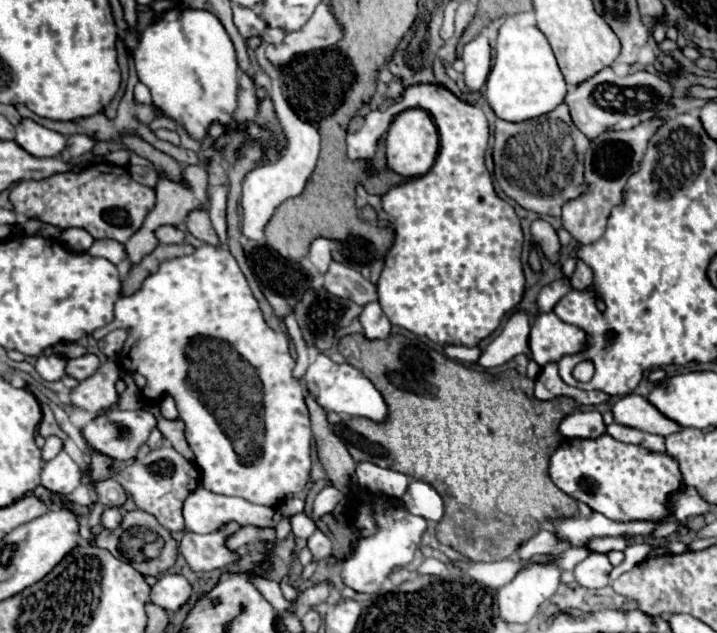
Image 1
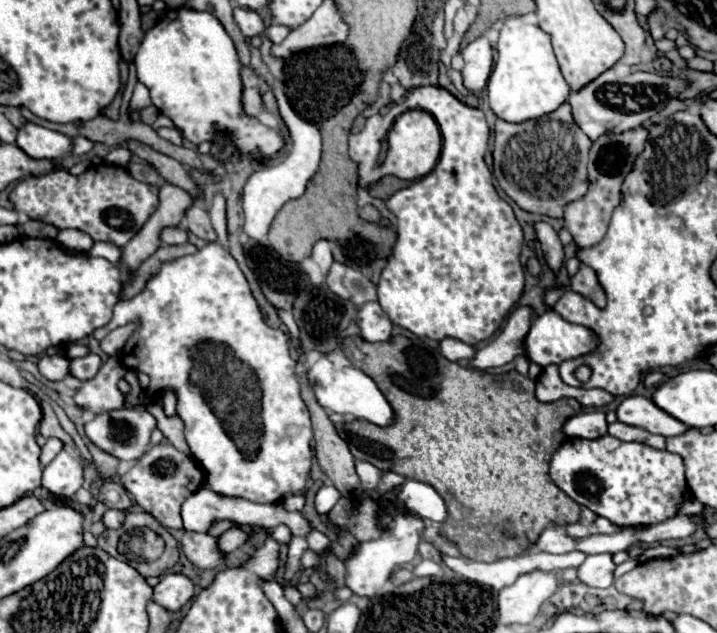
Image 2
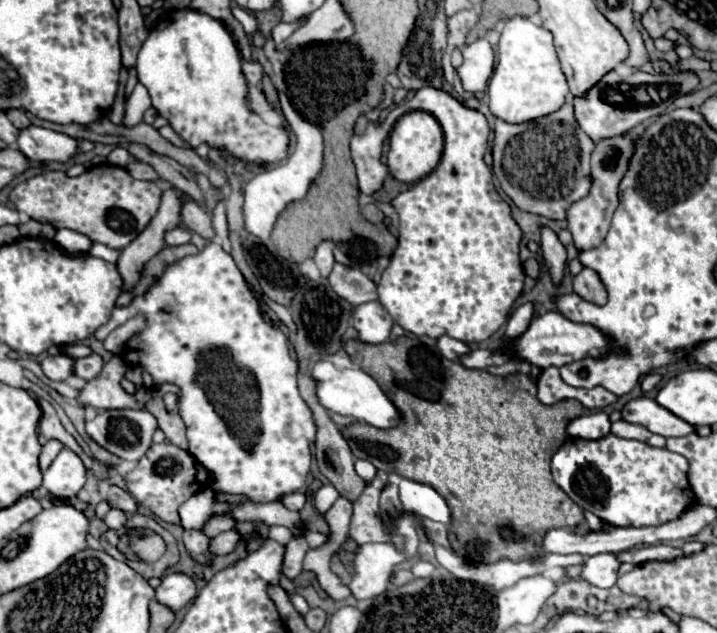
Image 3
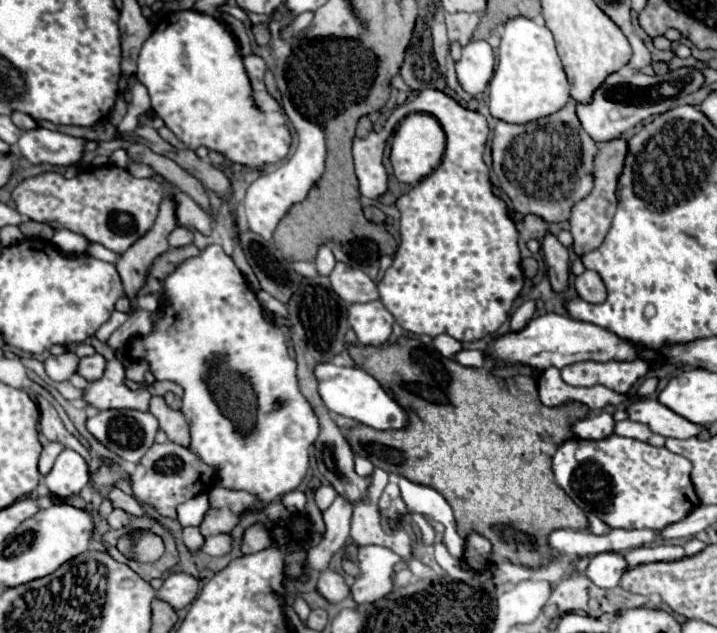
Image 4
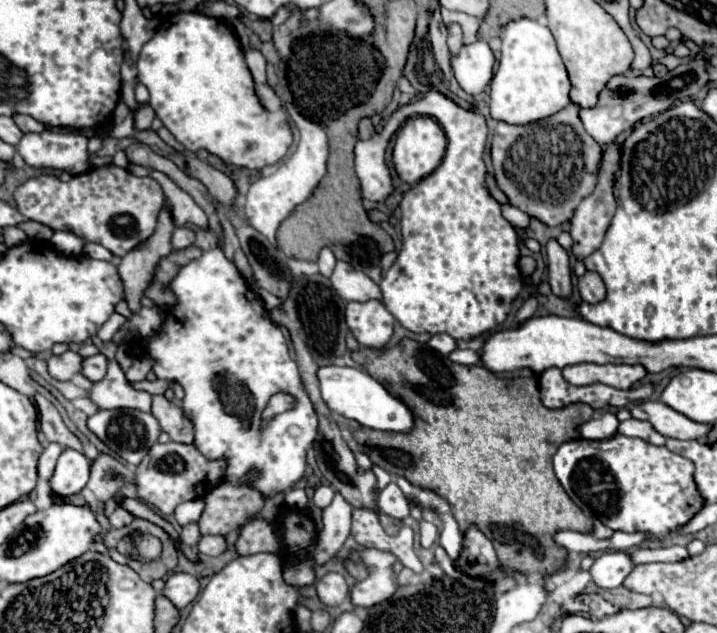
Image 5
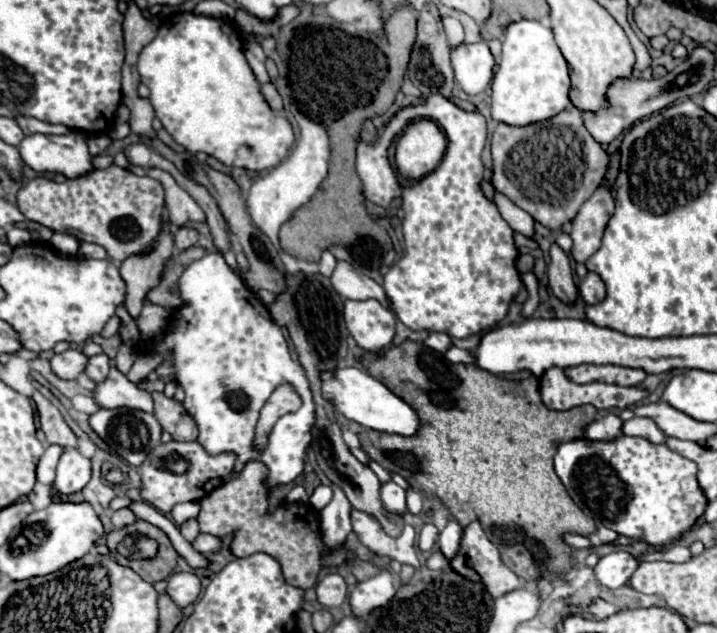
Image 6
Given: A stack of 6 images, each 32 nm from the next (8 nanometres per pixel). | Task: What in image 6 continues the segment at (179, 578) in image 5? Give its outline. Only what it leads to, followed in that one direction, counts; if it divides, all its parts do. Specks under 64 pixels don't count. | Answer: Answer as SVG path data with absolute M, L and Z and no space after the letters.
M172 574L168 578L168 588L166 594L180 606L186 608L188 604L196 602L198 594L202 590L200 578L196 574Z

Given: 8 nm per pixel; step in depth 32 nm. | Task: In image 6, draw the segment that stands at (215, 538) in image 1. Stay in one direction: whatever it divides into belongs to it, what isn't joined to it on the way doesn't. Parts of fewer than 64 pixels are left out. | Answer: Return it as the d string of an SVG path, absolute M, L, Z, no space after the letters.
M194 518L186 520L184 524L180 524L180 532L182 532L182 536L184 536L188 542L192 542L192 540L198 536L198 522L196 522Z

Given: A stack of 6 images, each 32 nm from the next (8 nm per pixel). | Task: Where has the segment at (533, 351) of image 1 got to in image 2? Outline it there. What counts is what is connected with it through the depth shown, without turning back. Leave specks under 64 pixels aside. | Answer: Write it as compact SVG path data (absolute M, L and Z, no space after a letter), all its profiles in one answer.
M548 310L542 316L534 318L534 322L530 326L530 332L524 336L522 344L524 344L524 356L530 362L546 368L550 364L560 366L566 360L574 360L574 358L592 354L598 348L600 338L594 330L590 330L586 326L580 326L580 324L572 324L572 322L564 320L560 314L556 314L554 310Z

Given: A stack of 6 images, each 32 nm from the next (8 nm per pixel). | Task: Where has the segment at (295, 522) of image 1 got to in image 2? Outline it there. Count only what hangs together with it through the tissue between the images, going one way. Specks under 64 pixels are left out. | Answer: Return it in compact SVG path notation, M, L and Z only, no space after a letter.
M200 488L198 492L194 492L182 504L184 530L206 532L210 528L210 524L216 522L216 520L232 520L234 524L258 524L258 526L266 526L266 528L286 524L294 536L306 536L310 532L310 526L302 518L302 514L300 512L288 512L280 502L276 502L276 504L256 504L256 502L250 502L250 500L244 500L244 498L224 498L224 496L214 494L208 488Z

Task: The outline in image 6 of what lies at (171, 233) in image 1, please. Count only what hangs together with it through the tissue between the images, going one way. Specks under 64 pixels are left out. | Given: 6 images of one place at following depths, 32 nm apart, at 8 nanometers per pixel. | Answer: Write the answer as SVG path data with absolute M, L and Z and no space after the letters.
M182 226L174 232L174 244L178 250L188 250L192 246L196 246L200 234L194 230L194 228L188 228L188 226Z

